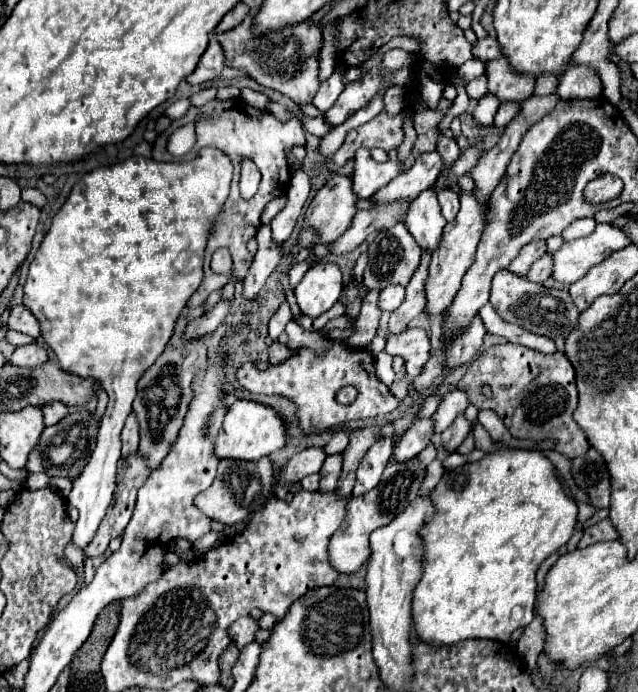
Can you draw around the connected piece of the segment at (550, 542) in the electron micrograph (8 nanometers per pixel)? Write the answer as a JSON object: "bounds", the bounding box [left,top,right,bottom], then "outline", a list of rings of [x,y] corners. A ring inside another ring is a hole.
{"bounds":[411,448,577,646],"outline":[[[511,448],[495,452],[495,454],[485,454],[477,462],[467,462],[467,464],[459,466],[457,470],[447,472],[441,478],[441,482],[433,488],[431,500],[433,500],[433,506],[435,506],[435,514],[419,530],[419,536],[423,540],[423,554],[421,554],[423,574],[421,574],[419,584],[413,590],[413,604],[411,604],[411,614],[413,614],[417,638],[423,644],[429,644],[429,646],[447,646],[447,644],[453,644],[453,642],[459,642],[459,640],[467,640],[467,638],[487,638],[487,640],[507,642],[511,638],[513,630],[523,628],[523,626],[527,626],[533,620],[537,589],[535,572],[537,572],[539,564],[549,554],[559,550],[571,538],[575,522],[577,522],[577,504],[571,498],[567,498],[565,490],[561,488],[555,472],[553,472],[553,464],[541,452],[535,452],[535,450],[511,450]]]}

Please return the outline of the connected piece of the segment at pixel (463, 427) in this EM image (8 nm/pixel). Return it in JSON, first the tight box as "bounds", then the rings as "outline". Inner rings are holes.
{"bounds":[441,416,471,452],"outline":[[[457,416],[455,422],[441,434],[443,438],[443,448],[447,452],[455,452],[459,448],[459,444],[467,438],[467,434],[471,432],[471,426],[469,422],[465,420],[465,416]]]}

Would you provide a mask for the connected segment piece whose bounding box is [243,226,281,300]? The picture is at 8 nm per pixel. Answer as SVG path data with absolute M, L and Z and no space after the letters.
M269 226L259 228L257 242L259 242L259 250L255 254L255 260L253 260L245 280L243 280L243 296L247 300L257 298L257 294L263 288L265 280L269 278L269 274L275 270L275 266L281 260L281 246L273 246Z

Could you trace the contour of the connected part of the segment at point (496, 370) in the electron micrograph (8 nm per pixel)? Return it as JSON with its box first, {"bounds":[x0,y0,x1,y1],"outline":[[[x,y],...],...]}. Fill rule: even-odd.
{"bounds":[457,342,589,458],"outline":[[[511,342],[487,348],[471,362],[457,388],[467,392],[469,402],[479,410],[493,410],[515,438],[551,440],[553,450],[567,458],[585,454],[589,448],[585,434],[573,420],[573,410],[577,408],[575,370],[563,352],[545,356]],[[483,386],[491,388],[491,396],[481,394]]]}

